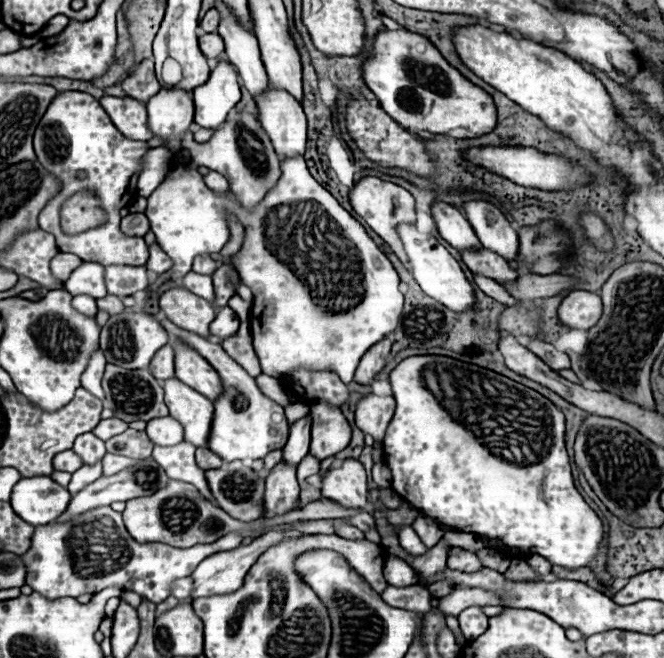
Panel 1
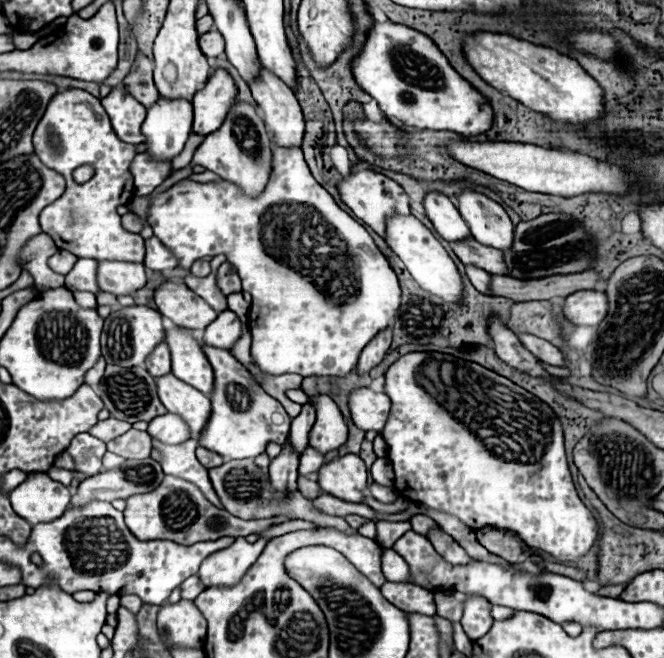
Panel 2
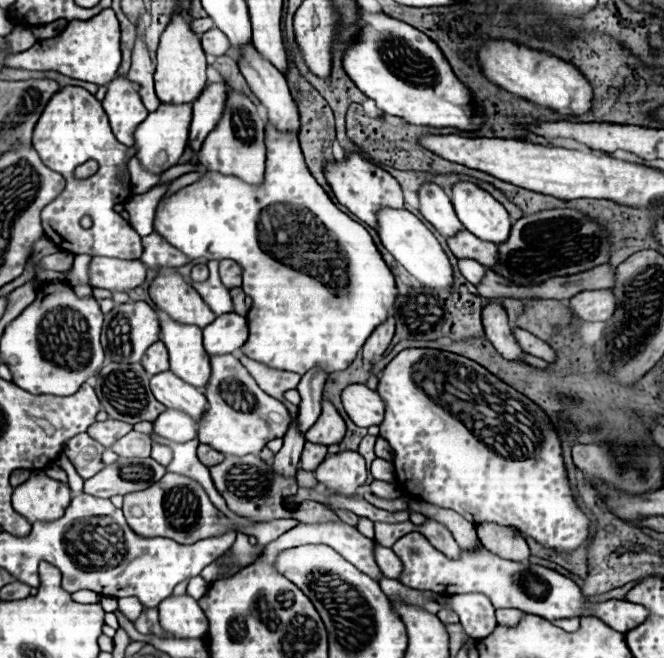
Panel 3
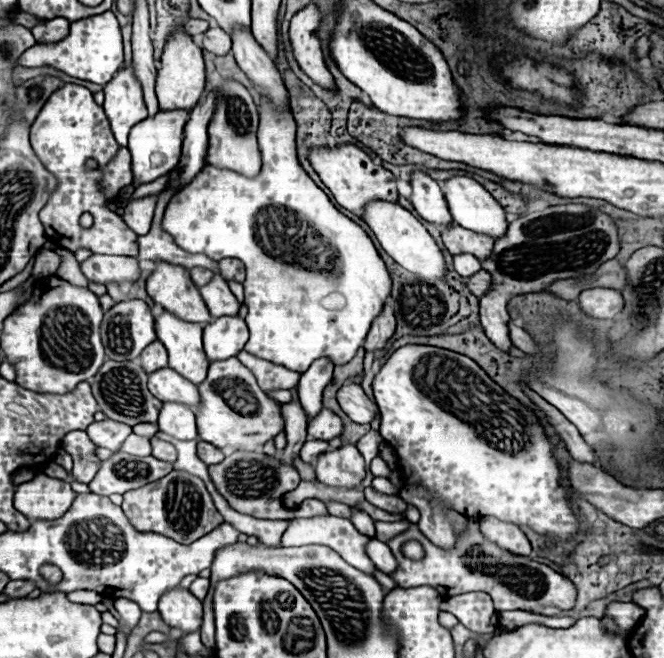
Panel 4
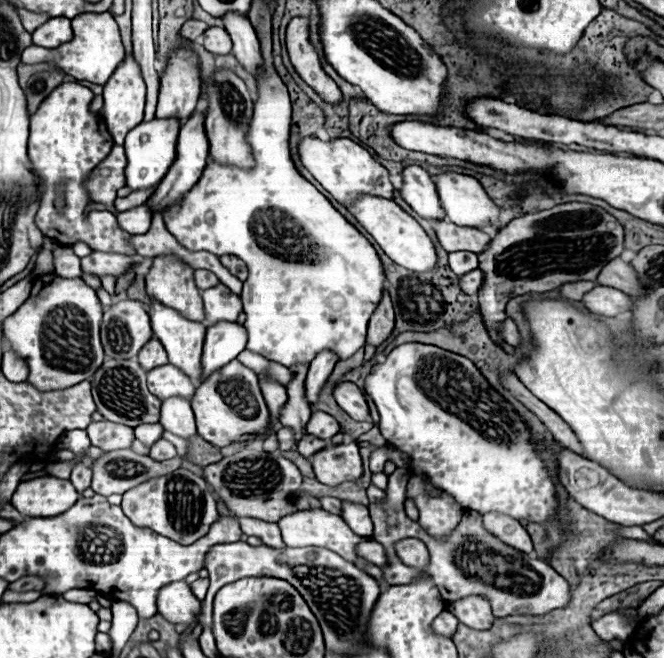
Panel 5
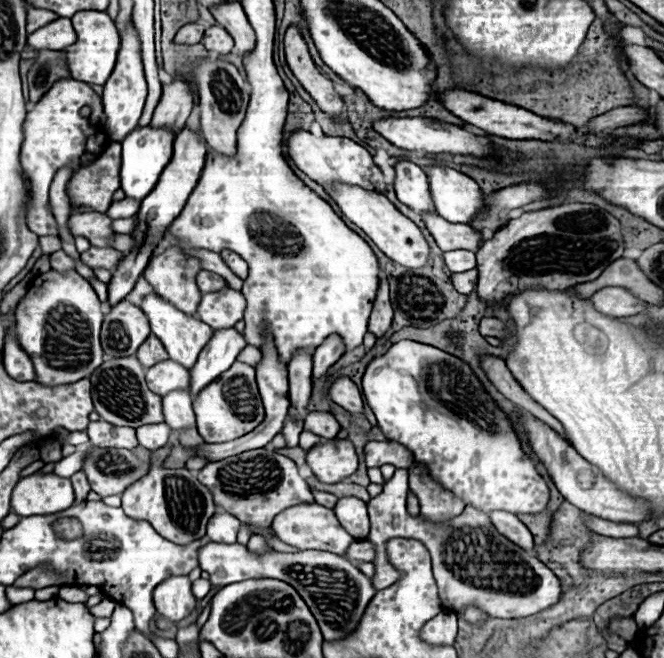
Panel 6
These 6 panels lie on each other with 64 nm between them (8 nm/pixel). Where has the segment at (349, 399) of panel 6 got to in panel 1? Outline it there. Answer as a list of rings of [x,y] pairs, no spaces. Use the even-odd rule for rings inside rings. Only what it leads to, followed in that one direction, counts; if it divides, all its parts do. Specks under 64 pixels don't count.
[[[364,394],[356,404],[356,412],[354,412],[356,426],[364,434],[372,434],[374,440],[382,440],[388,420],[392,420],[394,404],[396,402],[392,396]]]

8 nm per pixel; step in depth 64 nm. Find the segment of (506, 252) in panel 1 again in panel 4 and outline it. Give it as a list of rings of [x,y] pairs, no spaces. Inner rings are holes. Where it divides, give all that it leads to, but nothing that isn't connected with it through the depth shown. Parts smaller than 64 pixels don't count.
[[[454,176],[454,178],[448,178],[442,182],[442,192],[444,192],[444,200],[448,204],[448,210],[450,210],[450,216],[452,220],[462,226],[462,228],[468,228],[468,230],[474,230],[474,232],[480,232],[480,234],[486,234],[486,236],[492,236],[492,238],[500,238],[504,236],[506,228],[508,228],[508,222],[506,222],[506,212],[504,208],[482,188],[482,184],[478,184],[476,180],[472,178],[466,178],[466,176]]]

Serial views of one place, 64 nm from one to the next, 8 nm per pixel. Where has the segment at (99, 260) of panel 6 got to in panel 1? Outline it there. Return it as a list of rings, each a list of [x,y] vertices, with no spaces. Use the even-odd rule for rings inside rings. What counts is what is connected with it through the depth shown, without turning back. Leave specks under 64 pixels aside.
[[[122,264],[104,266],[104,284],[108,294],[120,298],[132,296],[134,292],[146,290],[148,286],[146,266],[122,266]]]

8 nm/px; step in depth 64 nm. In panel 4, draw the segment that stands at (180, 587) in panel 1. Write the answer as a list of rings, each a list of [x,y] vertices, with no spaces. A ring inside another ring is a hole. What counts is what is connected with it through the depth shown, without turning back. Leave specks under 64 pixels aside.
[[[196,578],[196,580],[190,584],[190,592],[192,592],[196,598],[204,600],[204,596],[206,596],[206,592],[208,592],[208,586],[210,586],[210,580],[208,580],[208,578]]]

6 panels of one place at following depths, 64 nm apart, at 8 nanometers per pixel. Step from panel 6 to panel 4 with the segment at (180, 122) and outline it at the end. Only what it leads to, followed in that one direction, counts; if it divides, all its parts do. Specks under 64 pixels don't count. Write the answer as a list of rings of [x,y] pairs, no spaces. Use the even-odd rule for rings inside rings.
[[[178,28],[172,32],[170,40],[166,42],[164,54],[162,54],[162,68],[158,70],[156,78],[156,94],[160,102],[160,112],[170,112],[170,110],[186,110],[190,112],[200,96],[204,92],[204,60],[202,60],[202,50],[200,46],[194,44],[192,38]]]

